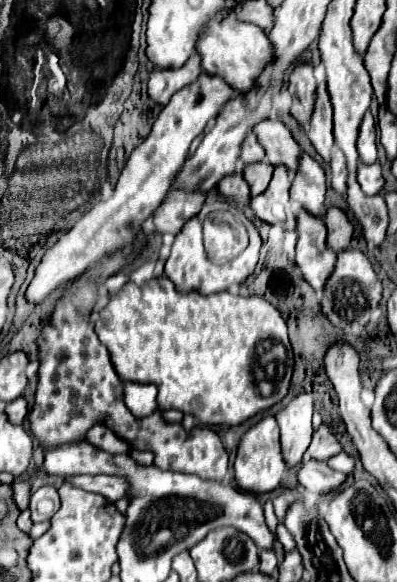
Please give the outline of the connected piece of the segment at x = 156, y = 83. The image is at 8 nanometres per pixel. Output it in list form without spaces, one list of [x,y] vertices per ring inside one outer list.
[[[192,53],[192,57],[188,59],[188,63],[184,67],[180,67],[180,69],[150,73],[148,97],[154,103],[158,103],[158,105],[164,107],[164,105],[168,105],[170,97],[176,91],[180,91],[188,83],[194,83],[200,73],[202,73],[202,69],[200,69],[200,57],[198,57],[198,53]]]

